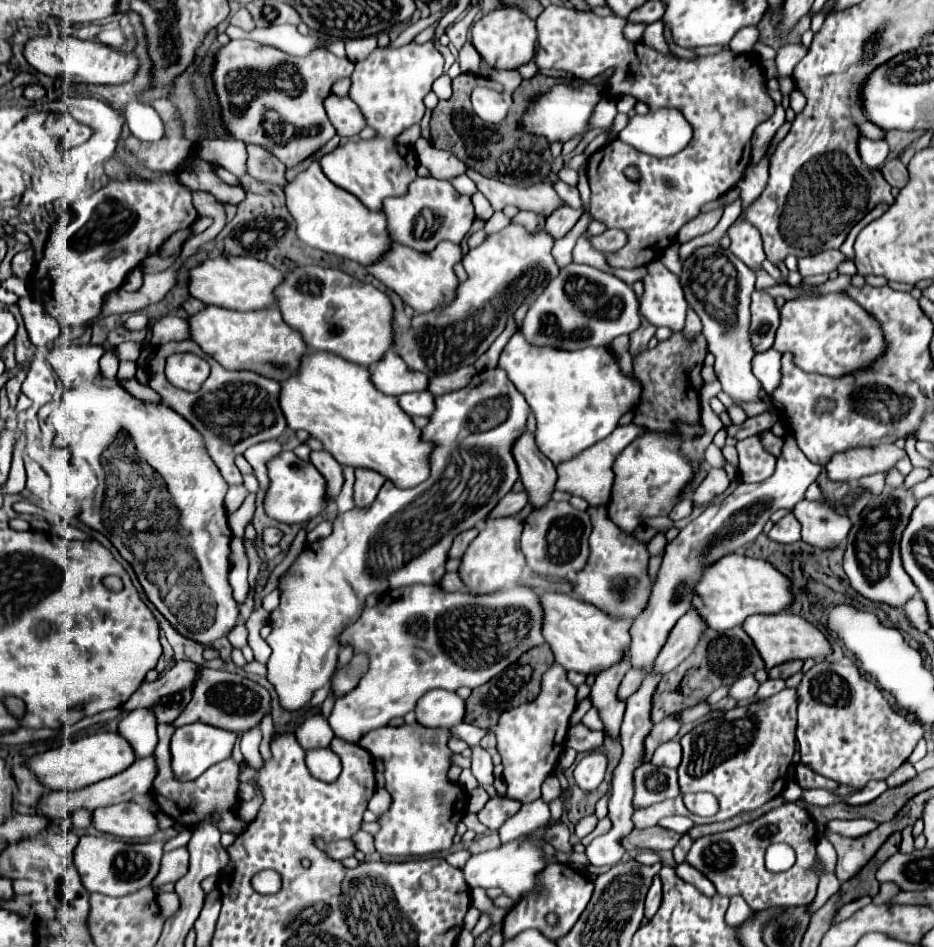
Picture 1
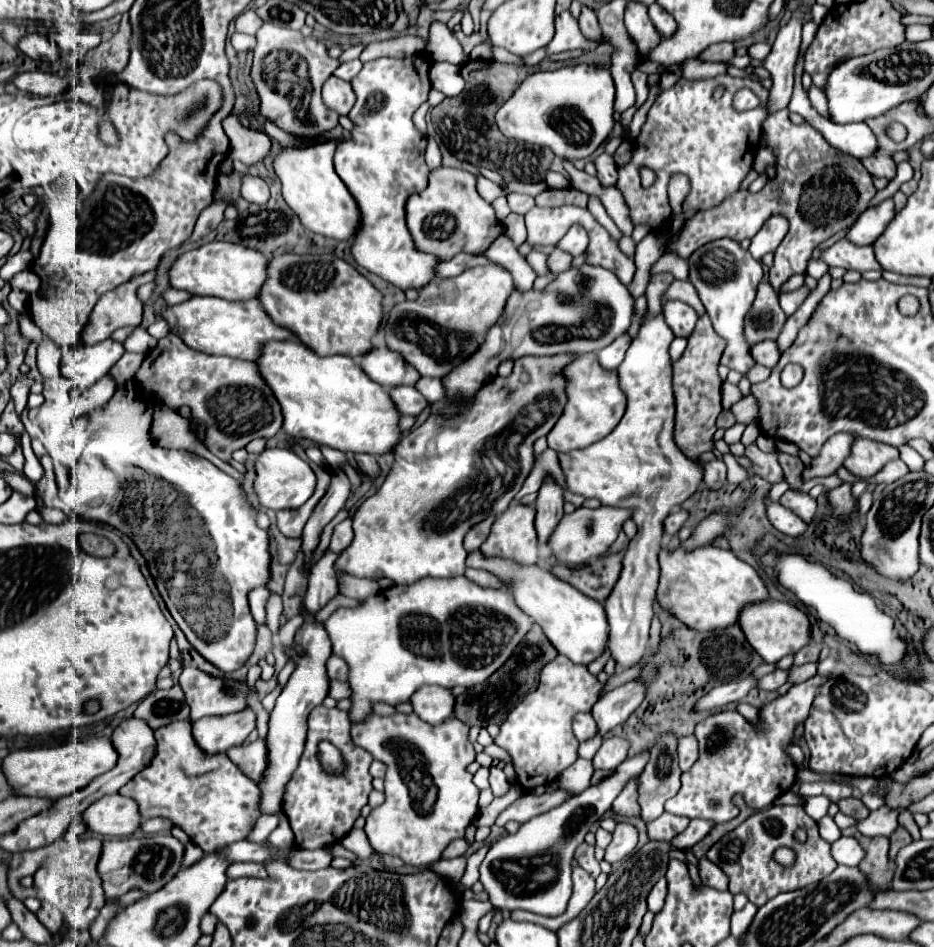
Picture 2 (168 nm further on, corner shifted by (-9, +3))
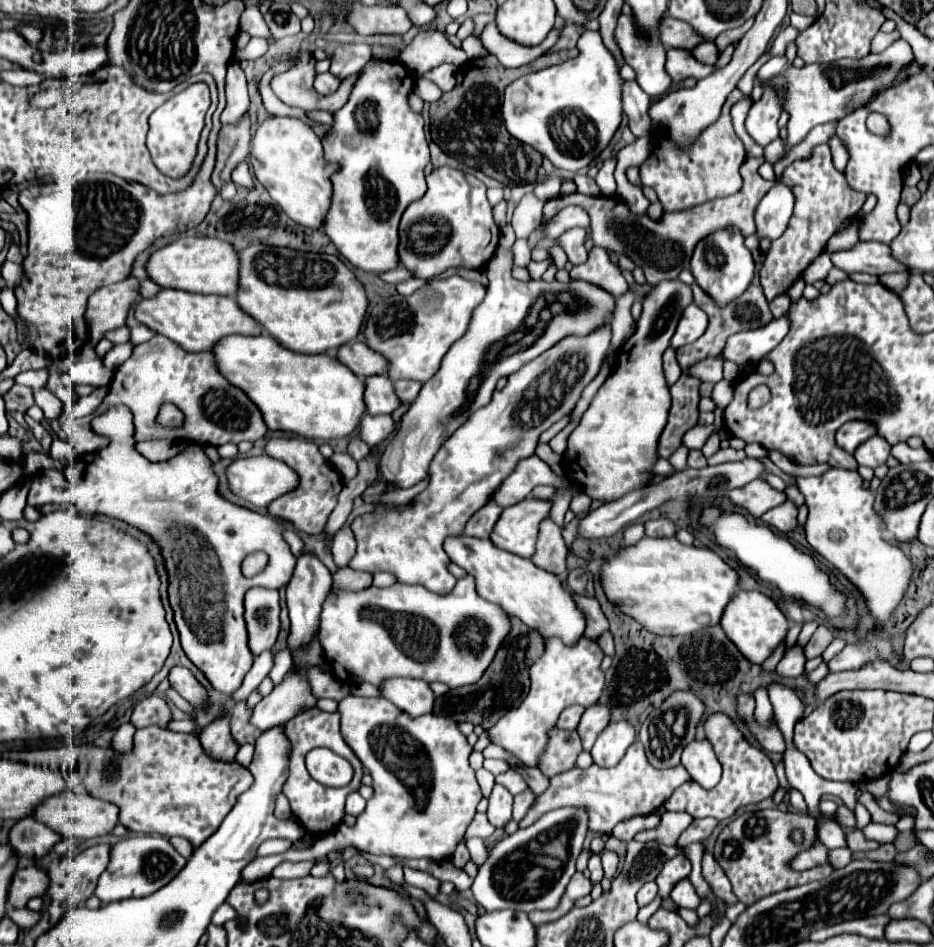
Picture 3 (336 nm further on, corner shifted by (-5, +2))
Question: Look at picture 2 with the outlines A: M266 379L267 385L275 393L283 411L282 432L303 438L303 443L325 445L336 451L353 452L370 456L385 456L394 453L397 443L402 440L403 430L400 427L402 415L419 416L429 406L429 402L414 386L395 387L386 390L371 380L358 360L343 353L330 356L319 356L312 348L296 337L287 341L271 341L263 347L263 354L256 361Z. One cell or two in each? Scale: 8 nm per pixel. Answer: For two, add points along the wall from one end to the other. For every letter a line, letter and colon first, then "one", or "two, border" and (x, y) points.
A: two, border (388, 390), (394, 405), (402, 414)

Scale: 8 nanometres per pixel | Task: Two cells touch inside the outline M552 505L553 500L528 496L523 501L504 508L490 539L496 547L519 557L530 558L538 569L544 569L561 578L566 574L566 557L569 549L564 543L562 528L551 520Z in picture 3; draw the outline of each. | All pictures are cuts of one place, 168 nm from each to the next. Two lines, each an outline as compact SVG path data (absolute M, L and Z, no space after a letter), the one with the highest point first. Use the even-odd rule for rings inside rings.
M528 496L511 507L504 508L497 520L491 542L519 557L535 554L540 525L551 518L553 500Z
M549 518L540 525L535 554L530 559L538 569L544 569L561 578L566 574L568 550L562 536L562 528L556 526Z

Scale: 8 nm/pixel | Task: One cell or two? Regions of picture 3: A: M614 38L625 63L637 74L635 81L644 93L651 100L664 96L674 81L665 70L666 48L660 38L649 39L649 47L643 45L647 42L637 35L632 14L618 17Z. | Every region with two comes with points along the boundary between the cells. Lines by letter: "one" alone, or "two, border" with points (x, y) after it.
A: one

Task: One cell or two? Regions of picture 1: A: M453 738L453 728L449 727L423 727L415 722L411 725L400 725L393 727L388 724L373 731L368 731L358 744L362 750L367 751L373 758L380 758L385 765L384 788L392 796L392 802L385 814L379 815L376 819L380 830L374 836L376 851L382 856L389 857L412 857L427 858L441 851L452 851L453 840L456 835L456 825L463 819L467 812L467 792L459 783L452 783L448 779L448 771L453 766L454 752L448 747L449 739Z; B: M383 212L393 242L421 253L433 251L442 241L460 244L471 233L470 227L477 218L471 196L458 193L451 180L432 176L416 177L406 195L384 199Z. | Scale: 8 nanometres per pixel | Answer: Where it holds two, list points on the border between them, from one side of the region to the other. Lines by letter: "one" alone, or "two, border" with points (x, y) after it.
A: one
B: one

